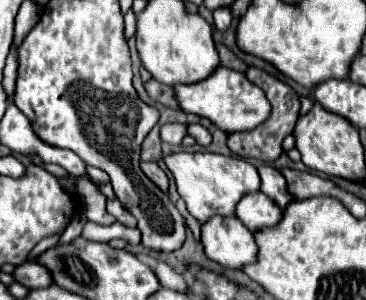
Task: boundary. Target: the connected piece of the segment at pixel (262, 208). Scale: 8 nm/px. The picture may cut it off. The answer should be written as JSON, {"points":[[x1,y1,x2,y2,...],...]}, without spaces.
{"points":[[257,192,253,196,245,196,241,204,237,206,237,218,251,230,257,232,261,228,277,226,283,218,283,210,263,192]]}

